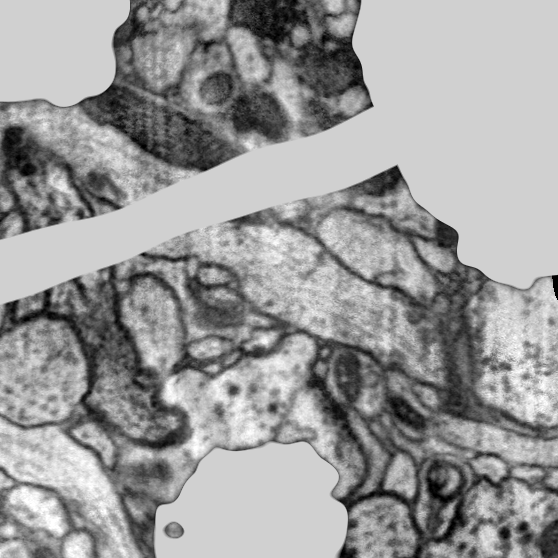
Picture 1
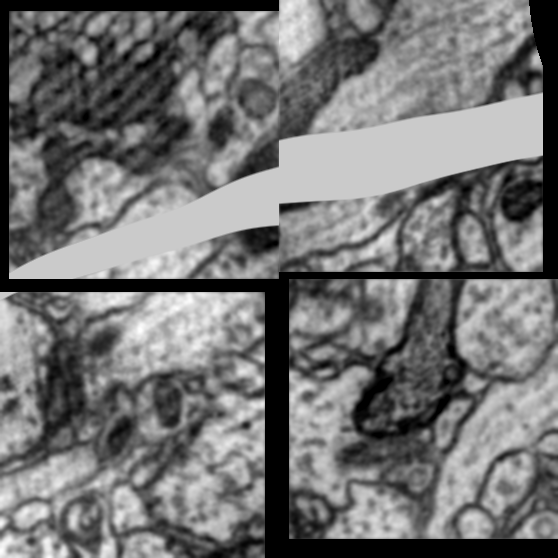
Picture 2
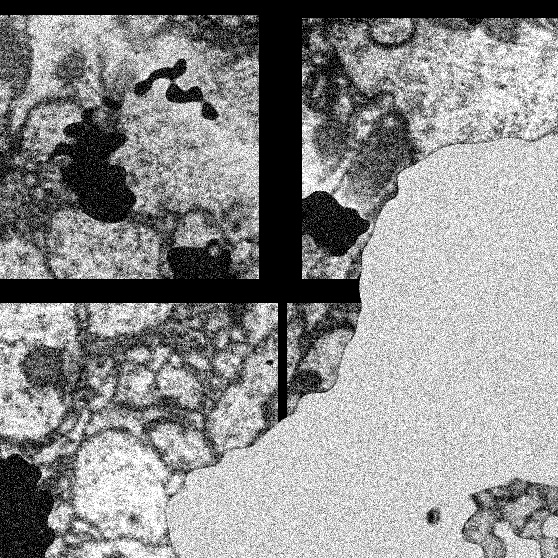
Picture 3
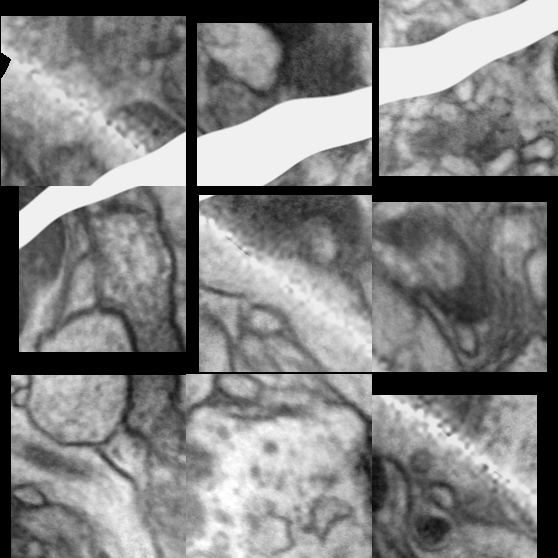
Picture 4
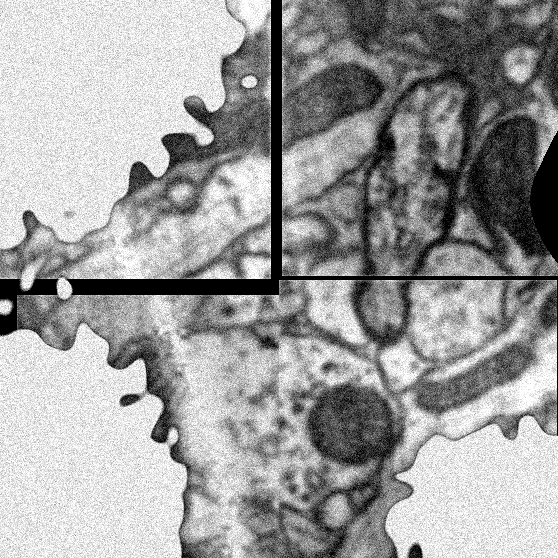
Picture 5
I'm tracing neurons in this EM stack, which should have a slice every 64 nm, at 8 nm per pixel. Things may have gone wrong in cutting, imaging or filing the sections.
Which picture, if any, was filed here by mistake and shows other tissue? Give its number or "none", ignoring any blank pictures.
3

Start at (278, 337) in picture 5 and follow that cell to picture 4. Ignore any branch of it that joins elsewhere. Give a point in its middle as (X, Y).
(292, 400)

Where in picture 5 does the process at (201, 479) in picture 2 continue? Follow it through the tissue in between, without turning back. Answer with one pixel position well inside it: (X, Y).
(328, 411)

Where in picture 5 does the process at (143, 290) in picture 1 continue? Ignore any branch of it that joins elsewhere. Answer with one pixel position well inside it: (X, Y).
(329, 286)

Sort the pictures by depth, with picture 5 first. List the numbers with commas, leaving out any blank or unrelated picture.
5, 4, 1, 2

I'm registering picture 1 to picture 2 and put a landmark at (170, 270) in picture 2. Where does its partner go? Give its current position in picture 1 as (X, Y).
(357, 249)

